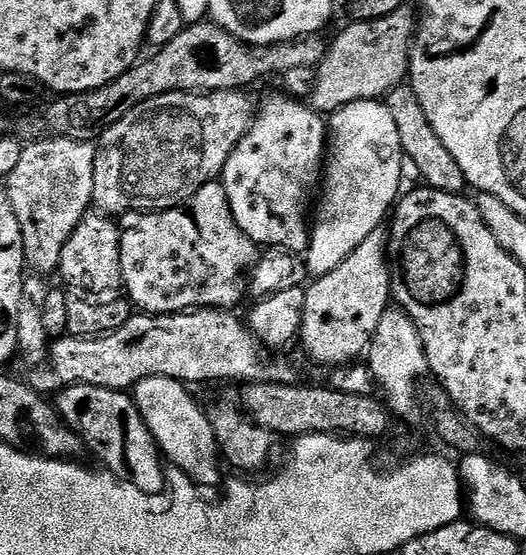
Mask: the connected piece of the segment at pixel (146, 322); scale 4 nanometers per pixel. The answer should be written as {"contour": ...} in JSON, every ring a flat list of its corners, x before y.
{"contour":[[191,309,188,313,156,313,153,315,139,312,137,315,131,315,128,323,124,323,124,327,116,327,116,331,106,333,102,337,71,337,69,335,63,335,51,340,44,356,35,364,39,365,31,371,30,377,28,376,28,384,40,394,54,395,69,385,91,385,92,387,130,391,144,379,152,379,153,377,167,377,173,381,183,382,190,387,195,387,194,385,200,384,201,381,238,381,237,383,253,383,256,381,293,382,295,380,294,369,288,362,274,361,269,365,268,362,261,361,261,359,258,358,260,342,254,337,254,334,251,333,250,326,247,322,243,320,242,317,241,319,238,318,236,314,237,312,229,309]]}

